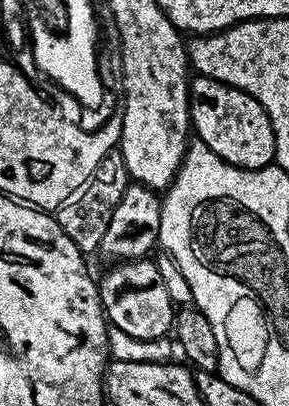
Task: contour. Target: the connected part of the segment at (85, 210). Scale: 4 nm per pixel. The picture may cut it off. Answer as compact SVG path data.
M119 148L109 150L109 152L98 163L93 175L84 184L75 199L59 205L54 211L56 221L70 235L74 242L74 247L78 247L85 255L94 254L99 250L102 243L102 235L106 235L106 227L110 227L110 215L114 215L114 207L118 207L118 202L122 200L122 191L130 184L126 159L120 153Z

